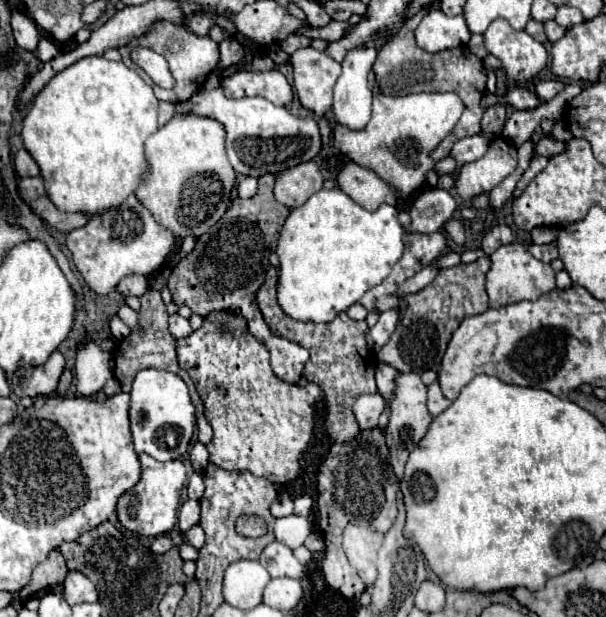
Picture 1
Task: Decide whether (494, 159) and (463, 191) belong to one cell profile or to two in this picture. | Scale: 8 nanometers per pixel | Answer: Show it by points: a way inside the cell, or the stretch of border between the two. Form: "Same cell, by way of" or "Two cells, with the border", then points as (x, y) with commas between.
Same cell, by way of (474, 172)

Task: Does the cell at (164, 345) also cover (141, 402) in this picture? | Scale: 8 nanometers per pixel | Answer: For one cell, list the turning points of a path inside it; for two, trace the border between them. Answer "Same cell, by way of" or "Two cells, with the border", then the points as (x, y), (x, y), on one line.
Two cells, with the border (130, 394), (136, 375), (144, 369), (159, 369), (178, 375), (188, 386), (189, 396), (194, 406), (195, 430)

